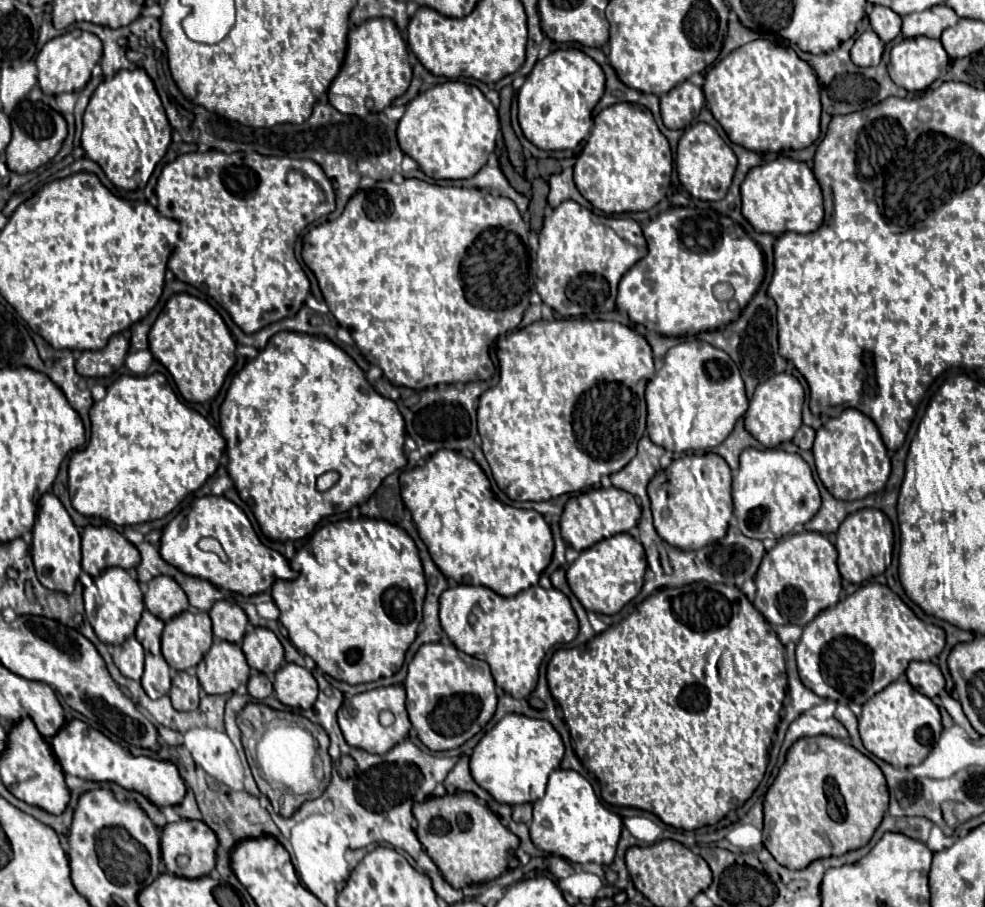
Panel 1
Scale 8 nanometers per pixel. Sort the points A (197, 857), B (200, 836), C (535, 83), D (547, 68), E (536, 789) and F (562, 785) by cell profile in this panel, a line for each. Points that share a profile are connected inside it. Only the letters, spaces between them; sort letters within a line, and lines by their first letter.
A B
C D
E
F

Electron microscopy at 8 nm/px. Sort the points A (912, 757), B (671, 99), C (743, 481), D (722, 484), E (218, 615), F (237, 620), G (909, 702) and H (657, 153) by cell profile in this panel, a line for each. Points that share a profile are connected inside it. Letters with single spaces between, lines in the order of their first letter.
A G
B
C
D
E F
H

